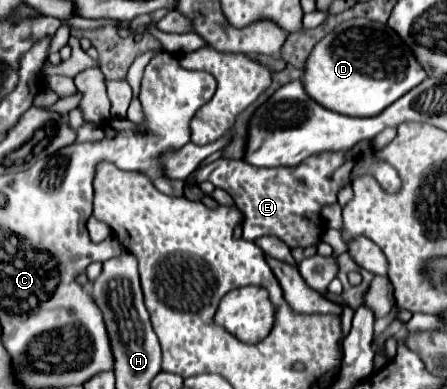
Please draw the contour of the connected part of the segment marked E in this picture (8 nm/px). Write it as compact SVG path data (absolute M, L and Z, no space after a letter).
M372 142L356 144L352 152L324 152L324 156L310 156L304 164L296 168L256 168L244 160L220 158L212 164L198 168L190 178L200 184L210 180L216 188L226 190L236 206L244 214L244 238L256 240L260 236L272 234L284 240L290 248L318 244L318 236L324 230L324 220L320 208L336 202L338 190L352 182L360 174L374 174L378 184L388 192L396 194L402 188L398 172L384 162L376 162Z

